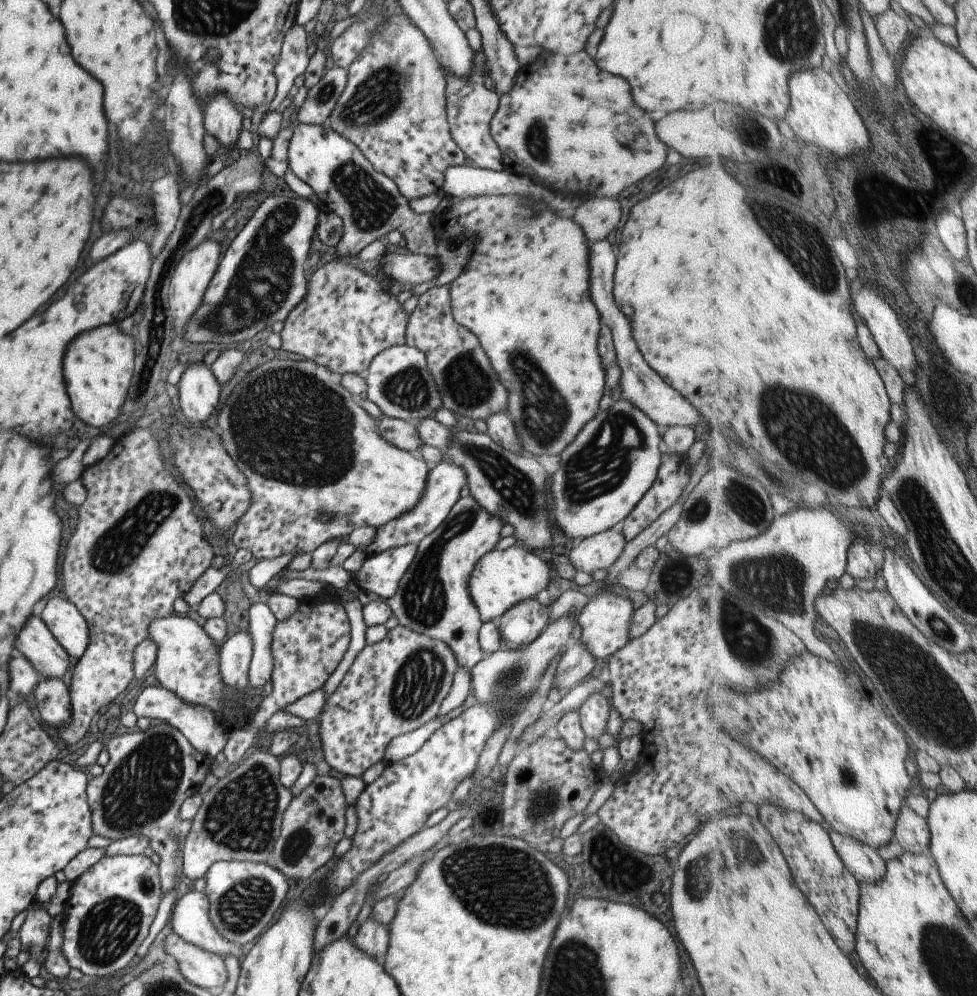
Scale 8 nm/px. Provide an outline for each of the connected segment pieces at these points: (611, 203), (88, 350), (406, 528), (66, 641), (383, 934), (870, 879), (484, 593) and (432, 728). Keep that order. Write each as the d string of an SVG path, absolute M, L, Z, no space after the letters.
M594 198L576 208L572 220L584 230L588 240L606 238L620 224L621 209L614 198Z
M100 326L80 334L64 356L64 380L74 414L92 428L102 428L120 416L134 374L135 338L124 336L116 326Z
M442 461L436 465L431 465L430 472L428 472L426 490L422 494L420 502L414 506L414 510L404 512L396 520L380 526L376 530L374 542L364 548L366 550L364 552L365 556L370 558L370 556L376 556L376 554L380 554L384 550L390 550L391 548L404 546L405 544L418 545L421 540L432 534L446 520L446 516L450 514L452 506L458 502L460 490L464 484L466 484L466 470L462 466Z
M58 596L50 597L41 603L38 614L70 656L80 659L85 654L90 630L84 615L72 602Z
M371 916L358 928L356 932L356 946L362 948L362 952L370 954L372 958L384 962L386 950L388 950L388 927L376 922Z
M832 830L831 834L840 854L862 884L876 884L886 876L887 860L882 858L877 848L838 830Z
M521 543L504 550L494 548L474 565L468 580L468 592L480 612L480 620L483 623L498 622L508 608L516 606L516 602L536 597L539 592L545 591L553 575L552 564L546 564L541 554L529 550Z
M450 712L448 716L436 716L436 718L432 718L430 722L426 722L424 726L408 732L408 734L394 738L394 740L388 744L382 762L384 764L390 764L400 762L400 760L412 756L412 754L418 752L418 750L424 746L424 742L426 742L440 726L444 726L446 722L450 722L450 720L458 715L459 712Z

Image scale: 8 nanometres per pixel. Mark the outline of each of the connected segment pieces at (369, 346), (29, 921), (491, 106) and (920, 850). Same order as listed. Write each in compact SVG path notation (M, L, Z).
M326 256L315 269L309 272L308 294L288 314L283 330L278 334L281 347L294 352L302 358L328 368L338 374L366 374L369 364L380 352L392 346L404 345L406 342L406 324L410 313L402 308L398 297L380 288L380 280L368 271L362 270L365 264L354 266L350 260Z
M35 901L26 914L26 921L19 929L20 950L29 951L30 959L21 970L32 979L40 974L42 960L46 956L48 937L51 933L52 917L46 910L42 910L39 902Z
M484 50L474 52L474 68L468 80L456 78L452 72L448 72L444 66L446 76L446 118L450 127L450 134L454 142L464 151L469 163L481 169L502 172L506 170L502 164L502 154L496 142L492 138L490 130L491 120L495 117L499 105L499 95L484 86L488 69L486 67L486 54Z
M904 806L895 838L905 851L914 854L930 854L932 852L932 830L929 820L922 818L912 806Z

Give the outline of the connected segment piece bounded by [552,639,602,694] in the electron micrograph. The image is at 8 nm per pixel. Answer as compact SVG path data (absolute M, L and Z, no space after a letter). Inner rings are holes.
M578 639L570 644L566 654L558 662L552 688L559 689L559 692L564 694L578 680L584 680L597 672L601 665L586 648L586 644Z

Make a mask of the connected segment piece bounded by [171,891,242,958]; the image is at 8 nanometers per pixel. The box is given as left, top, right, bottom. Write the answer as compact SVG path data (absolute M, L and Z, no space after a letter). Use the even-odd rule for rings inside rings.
M190 891L174 902L172 928L182 940L220 956L240 958L241 945L226 940L210 922L206 894Z

